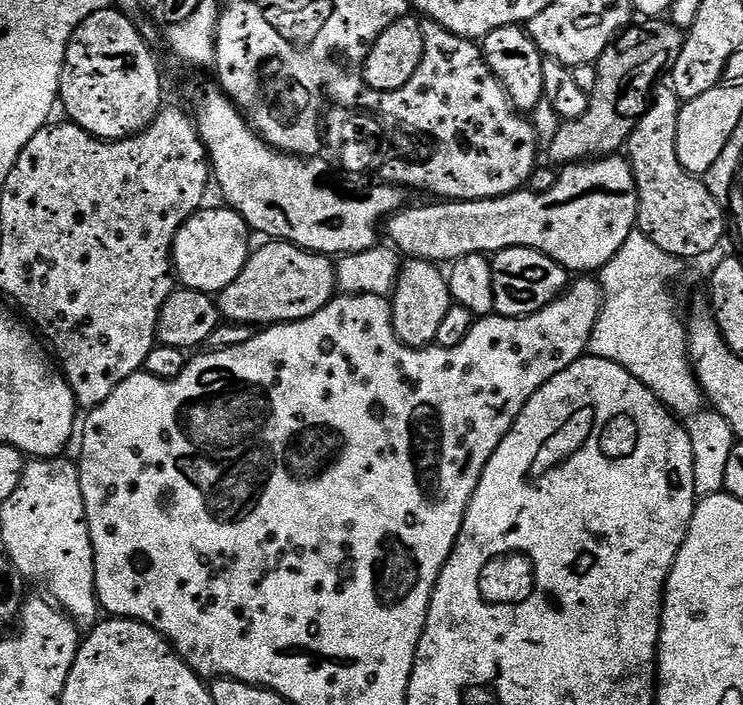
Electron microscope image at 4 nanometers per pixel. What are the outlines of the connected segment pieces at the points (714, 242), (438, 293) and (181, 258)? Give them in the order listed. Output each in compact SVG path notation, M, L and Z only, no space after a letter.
M660 86L644 112L644 117L637 122L634 130L628 135L626 159L632 165L632 173L636 179L636 223L638 231L646 234L658 250L666 250L666 254L676 256L679 260L691 262L701 256L707 257L722 244L724 228L726 232L726 213L722 206L710 194L703 179L699 175L687 172L678 162L678 118L682 102L676 96L676 91L670 86Z
M405 259L400 265L396 287L390 296L392 325L396 336L411 348L426 348L436 344L436 335L446 310L452 305L452 295L448 289L448 277L439 272L431 260Z
M219 207L201 208L178 230L172 247L172 266L175 279L185 288L219 294L242 274L242 266L246 266L250 255L249 226L233 208Z

